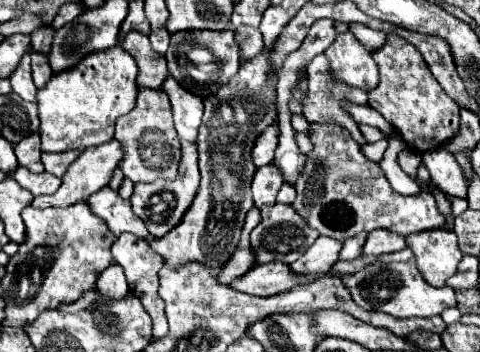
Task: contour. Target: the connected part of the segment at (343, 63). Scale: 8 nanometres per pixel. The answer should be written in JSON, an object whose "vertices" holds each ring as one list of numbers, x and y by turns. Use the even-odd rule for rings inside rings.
{"vertices":[[350,30,336,36,336,40,326,50,326,56,330,58,336,78,344,80,346,84,358,86,366,92,378,84,378,68,374,66,370,52]]}

